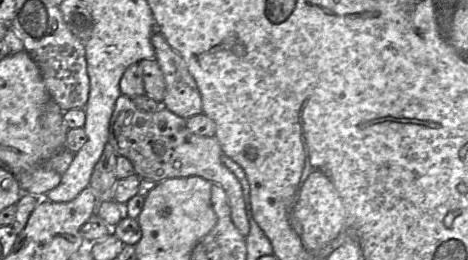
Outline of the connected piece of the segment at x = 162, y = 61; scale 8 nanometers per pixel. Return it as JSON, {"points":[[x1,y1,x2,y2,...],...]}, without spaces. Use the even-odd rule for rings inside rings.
{"points":[[156,27,151,43,166,85,162,106,184,119,203,113,201,93,188,66]]}

